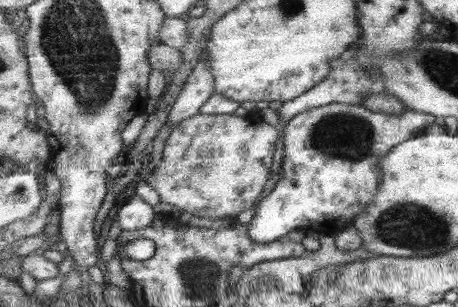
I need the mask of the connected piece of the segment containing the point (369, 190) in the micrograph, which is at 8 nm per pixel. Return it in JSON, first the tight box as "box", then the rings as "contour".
{"box":[247,104,440,244],"contour":[[[330,104],[303,114],[298,114],[284,130],[283,163],[279,170],[279,180],[273,190],[256,206],[253,215],[247,221],[248,234],[254,242],[268,244],[284,240],[292,230],[314,230],[322,236],[336,236],[352,228],[352,223],[375,200],[379,193],[380,180],[383,178],[380,163],[386,155],[393,152],[395,146],[423,134],[428,127],[440,121],[432,114],[415,111],[404,112],[400,116],[370,111],[356,104]]]}

